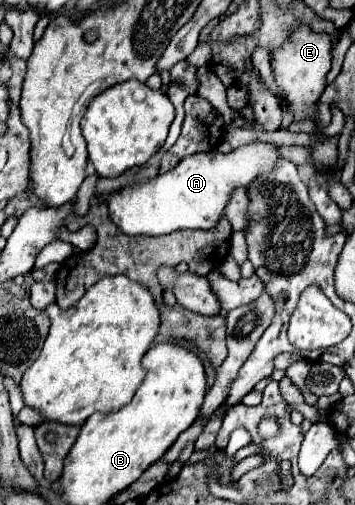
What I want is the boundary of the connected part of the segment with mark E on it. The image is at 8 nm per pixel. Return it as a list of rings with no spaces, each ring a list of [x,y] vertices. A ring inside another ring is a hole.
[[[293,28],[293,36],[271,54],[271,68],[275,78],[275,94],[287,102],[295,122],[305,118],[317,120],[317,102],[327,86],[327,72],[331,70],[331,48],[333,40],[325,32],[309,32],[309,28]],[[289,64],[289,66],[287,66]]]

